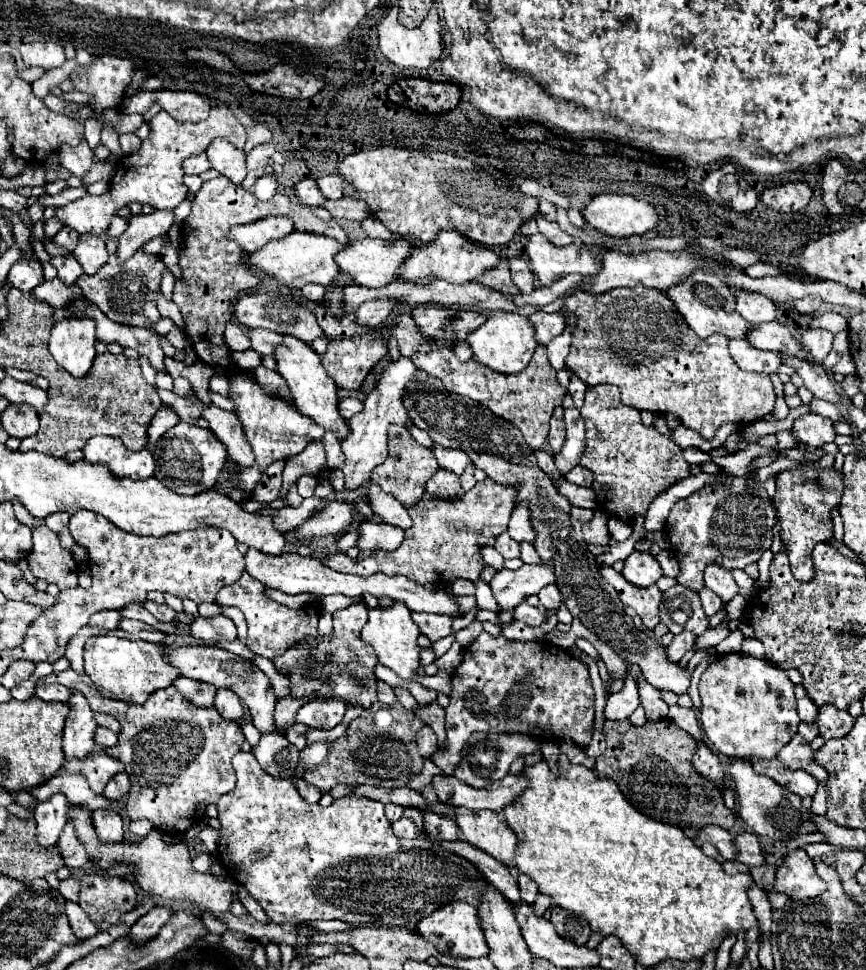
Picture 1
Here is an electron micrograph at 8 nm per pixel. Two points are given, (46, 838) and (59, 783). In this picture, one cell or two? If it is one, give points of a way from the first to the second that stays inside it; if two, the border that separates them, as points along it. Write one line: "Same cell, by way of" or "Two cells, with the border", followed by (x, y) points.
Two cells, with the border (36, 805), (45, 802), (53, 794), (58, 793), (63, 793), (70, 805)

